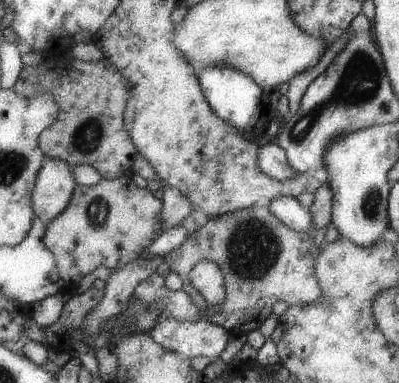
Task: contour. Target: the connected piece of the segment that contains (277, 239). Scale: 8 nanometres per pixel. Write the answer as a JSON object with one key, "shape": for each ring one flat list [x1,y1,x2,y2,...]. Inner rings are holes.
{"shape":[[265,202,249,205,233,212,209,218,205,226,199,227,192,236,185,239,179,247,174,248,164,256,170,268,181,277,181,290,198,306,204,309,202,316,211,324,222,326,229,335,239,336,247,334,250,330,258,329,261,323,271,314,271,305,279,300,286,302,287,306,296,304,314,303,323,295,325,286,320,284,314,274,315,260,319,249,313,248,310,234,295,232,288,225,284,225,267,208],[200,260,212,260,221,269,224,280,224,299,216,307,206,307,197,291,189,284,189,270]]}

